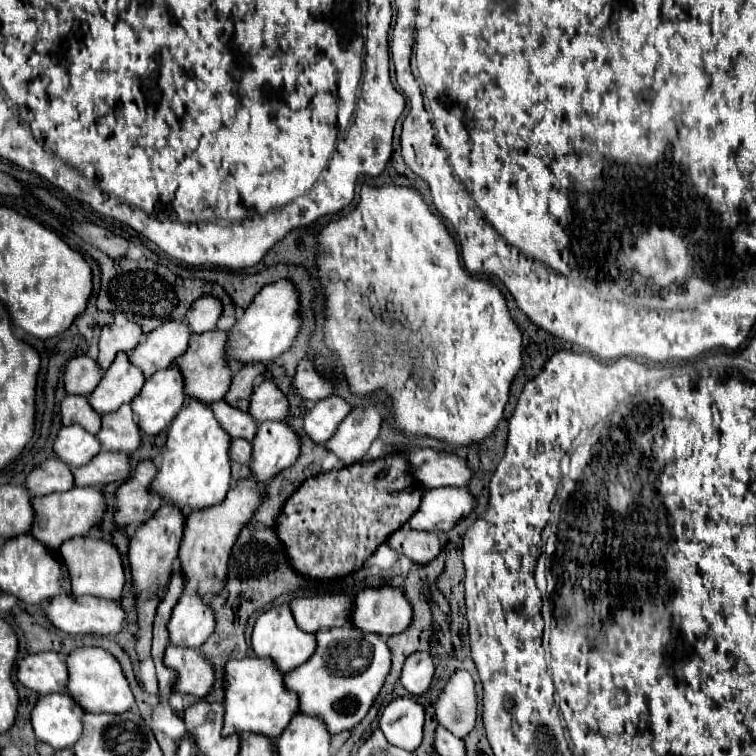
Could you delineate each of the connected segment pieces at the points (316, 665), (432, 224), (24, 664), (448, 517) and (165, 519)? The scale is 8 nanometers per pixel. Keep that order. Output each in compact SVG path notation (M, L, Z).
M354 626L318 630L316 640L318 648L314 656L296 670L288 672L284 682L298 694L302 714L324 718L332 734L352 730L368 714L372 702L382 690L390 672L392 652L388 650L384 636L364 634Z
M362 184L360 202L356 208L350 214L342 216L340 220L334 220L326 228L322 228L320 236L317 237L317 246L318 258L315 268L317 270L316 278L320 284L320 296L324 302L322 313L325 316L323 332L326 332L326 346L332 352L330 358L336 366L336 373L338 372L339 376L348 383L351 391L360 395L367 395L377 390L384 391L389 402L394 404L394 426L398 426L406 432L430 434L452 446L466 446L470 442L482 442L484 438L488 438L494 432L498 420L502 418L504 406L508 402L508 388L510 388L518 368L522 366L522 334L520 334L518 326L512 322L506 300L496 298L496 296L502 296L498 292L498 288L492 288L492 284L486 280L472 278L460 266L454 238L448 234L448 230L440 222L440 218L430 212L430 208L422 200L422 196L410 188L400 188L400 186L372 188L372 186Z
M40 652L26 656L18 666L18 680L38 692L68 692L68 666L58 652Z
M436 488L436 490L426 490L422 496L422 504L418 512L410 518L410 526L416 530L432 530L432 532L442 532L454 528L460 520L470 516L476 510L476 496L468 488Z
M162 504L156 514L140 524L134 534L130 536L130 566L132 566L132 578L136 584L136 594L144 592L144 590L156 590L158 584L164 584L166 578L172 572L172 564L178 558L178 548L184 536L184 522L186 522L186 514L180 514L180 510L176 510L174 506Z

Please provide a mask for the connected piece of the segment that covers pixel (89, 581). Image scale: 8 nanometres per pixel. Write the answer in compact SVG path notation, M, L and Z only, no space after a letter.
M72 538L72 540L66 540L58 552L70 570L72 594L76 596L90 594L90 596L100 596L108 600L120 600L126 586L126 572L124 572L122 556L112 542L104 538Z

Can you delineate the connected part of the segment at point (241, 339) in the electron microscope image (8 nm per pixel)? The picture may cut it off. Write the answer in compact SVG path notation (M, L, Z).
M280 278L268 286L264 286L254 302L246 308L244 316L238 318L234 328L228 332L228 360L238 366L238 364L248 364L248 362L270 362L278 358L282 352L286 352L294 338L298 336L302 328L302 312L300 312L300 292L298 288L286 280Z

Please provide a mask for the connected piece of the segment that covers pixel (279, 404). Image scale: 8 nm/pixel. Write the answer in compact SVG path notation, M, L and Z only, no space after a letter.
M264 380L254 388L254 394L250 400L250 414L256 418L256 422L286 418L288 398L276 386L274 380Z

